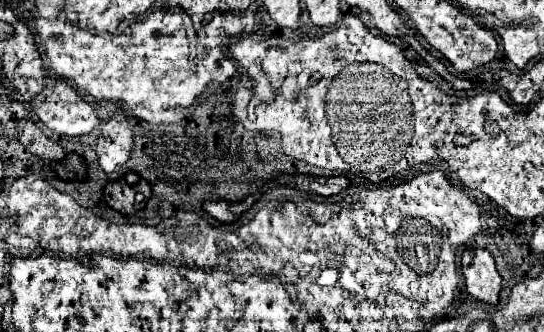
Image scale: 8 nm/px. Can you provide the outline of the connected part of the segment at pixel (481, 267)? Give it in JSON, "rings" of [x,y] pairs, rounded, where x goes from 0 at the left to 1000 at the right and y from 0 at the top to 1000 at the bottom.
{"rings":[[[858,753],[847,777],[847,819],[855,831],[858,880],[895,916],[914,916],[921,873],[921,831],[910,807],[910,783],[895,753]]]}

